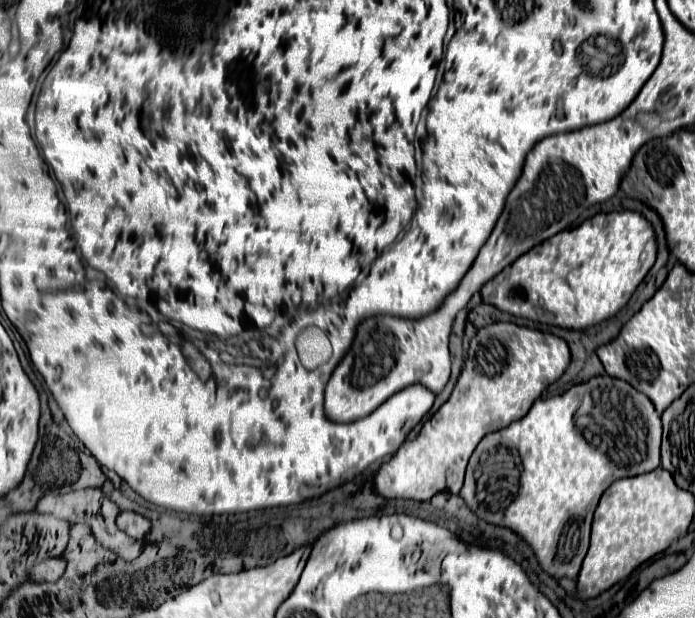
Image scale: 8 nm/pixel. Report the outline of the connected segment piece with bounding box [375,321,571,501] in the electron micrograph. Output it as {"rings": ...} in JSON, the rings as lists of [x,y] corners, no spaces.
{"rings":[[[503,321],[481,327],[477,335],[471,339],[469,359],[465,361],[465,367],[459,375],[459,381],[449,401],[421,427],[421,433],[411,443],[405,441],[399,447],[399,451],[389,459],[389,463],[381,465],[381,469],[375,475],[375,491],[383,497],[415,499],[415,501],[429,501],[435,493],[441,491],[459,493],[463,487],[467,461],[475,451],[477,443],[487,433],[503,429],[509,423],[521,419],[531,409],[533,401],[543,393],[543,389],[565,373],[569,363],[571,363],[571,351],[567,341],[553,333],[543,333],[539,329],[519,327],[515,323],[503,323]]]}

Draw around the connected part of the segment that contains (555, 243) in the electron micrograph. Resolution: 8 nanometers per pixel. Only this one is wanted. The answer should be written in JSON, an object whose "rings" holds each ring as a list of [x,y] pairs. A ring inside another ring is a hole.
{"rings":[[[611,211],[599,213],[587,219],[575,229],[561,231],[541,245],[533,247],[521,255],[515,263],[505,267],[497,277],[493,277],[483,289],[483,301],[493,303],[497,309],[513,313],[517,317],[527,317],[535,321],[535,309],[547,311],[553,323],[565,329],[585,329],[589,325],[601,323],[615,313],[619,313],[631,299],[639,283],[645,279],[649,269],[657,259],[657,235],[653,225],[637,211]]]}

